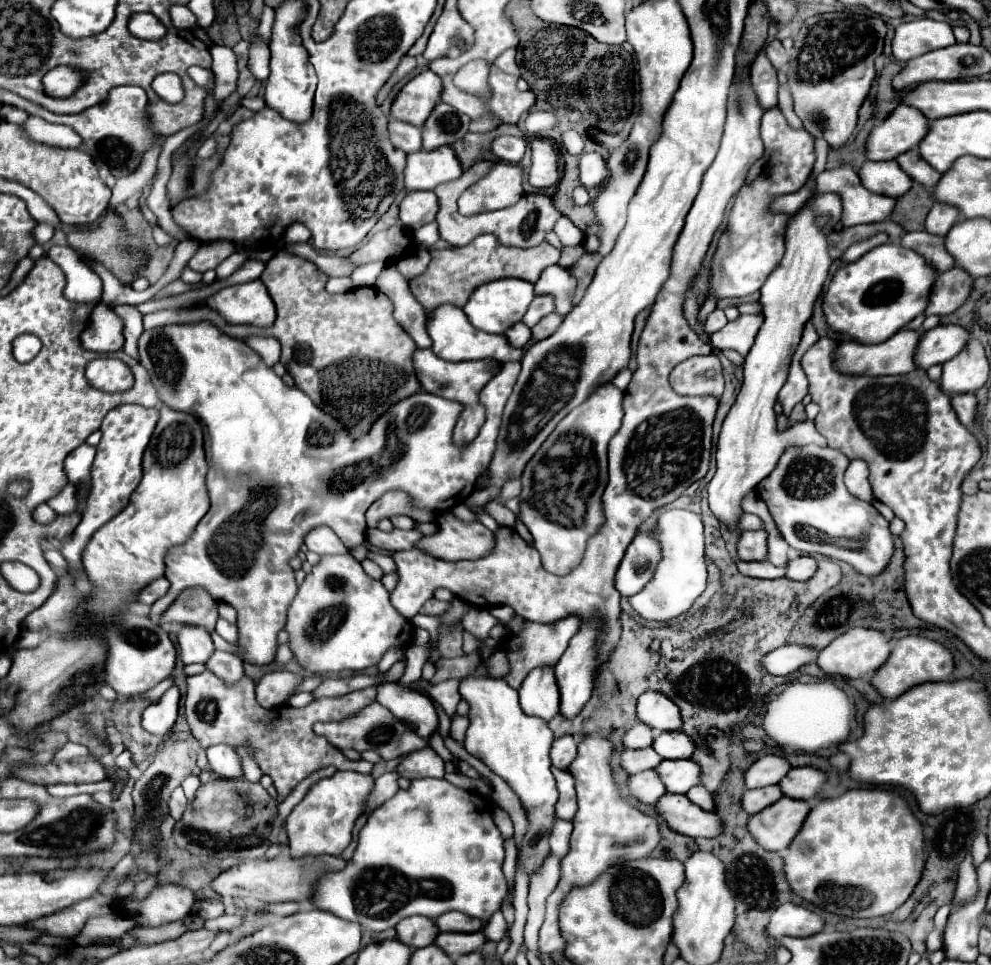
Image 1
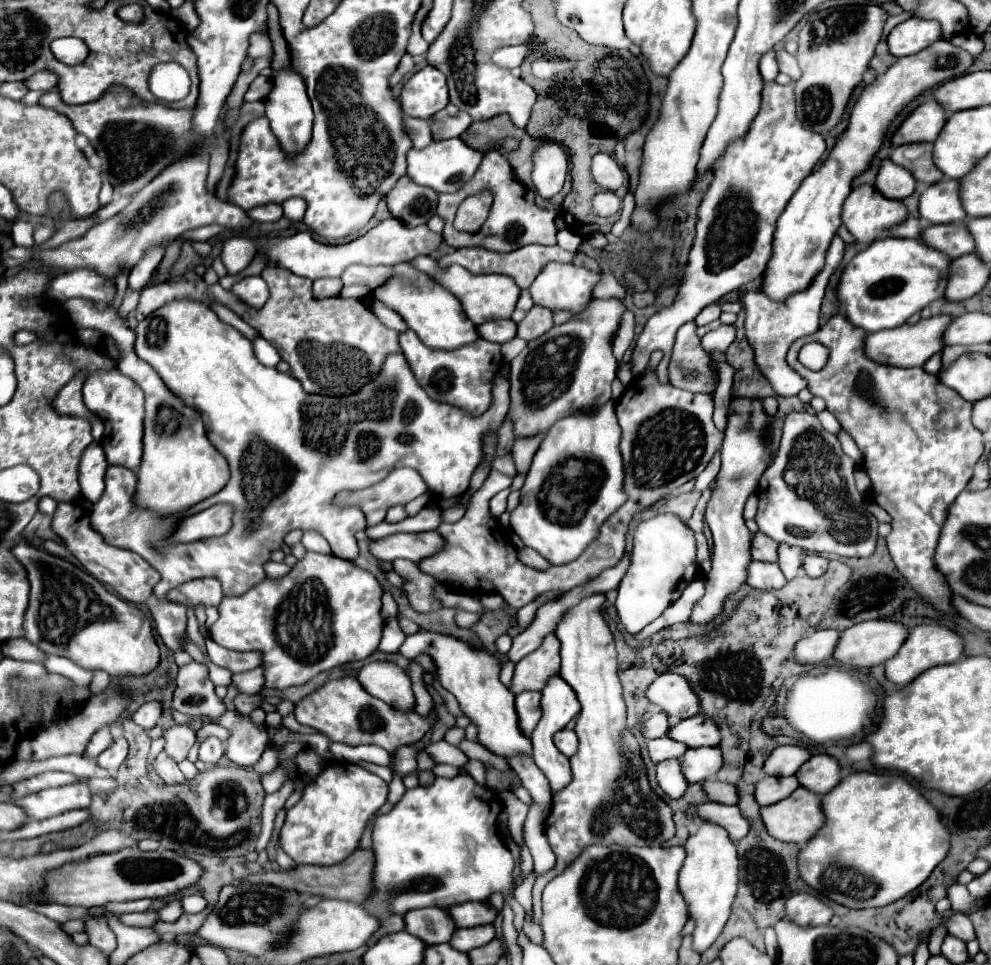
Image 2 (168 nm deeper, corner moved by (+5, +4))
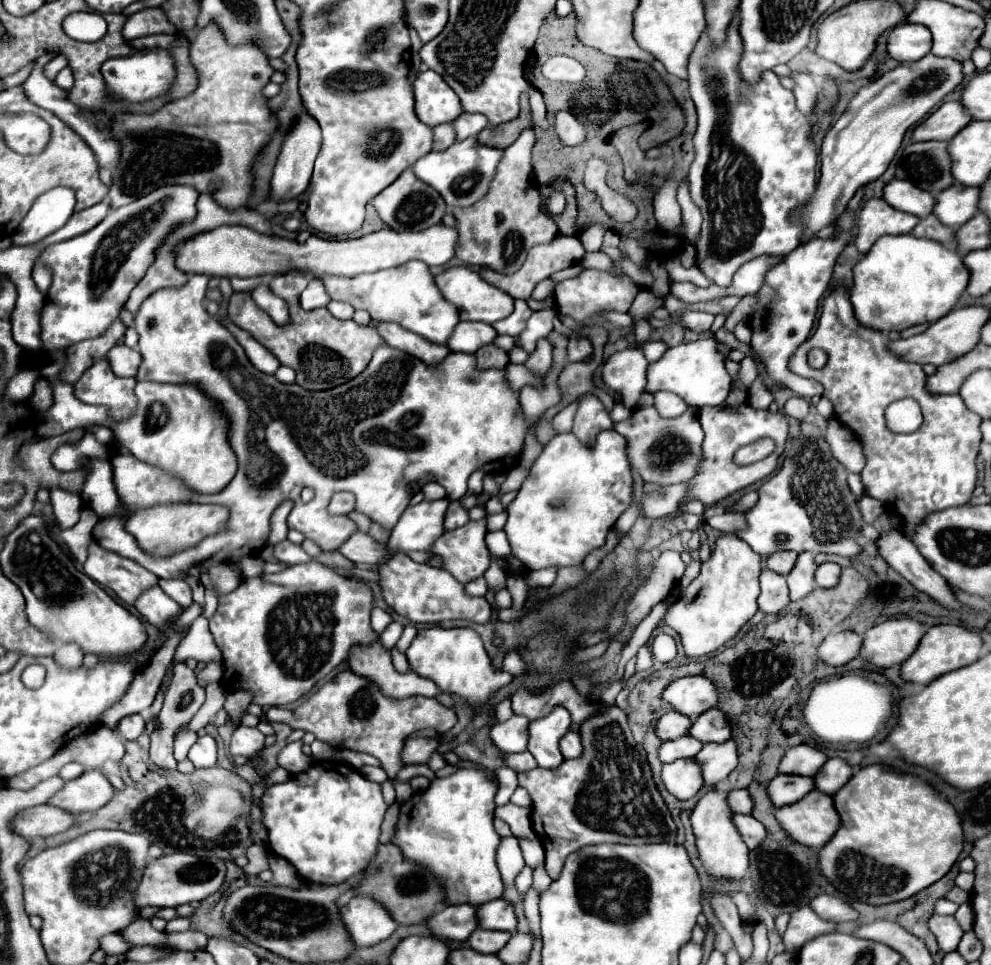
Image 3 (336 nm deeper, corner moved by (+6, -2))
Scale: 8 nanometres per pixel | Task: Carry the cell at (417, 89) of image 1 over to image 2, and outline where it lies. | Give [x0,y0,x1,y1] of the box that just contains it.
[399,65,449,119]

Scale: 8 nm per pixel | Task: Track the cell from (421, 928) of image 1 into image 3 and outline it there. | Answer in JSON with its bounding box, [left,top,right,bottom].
[428,905,478,941]

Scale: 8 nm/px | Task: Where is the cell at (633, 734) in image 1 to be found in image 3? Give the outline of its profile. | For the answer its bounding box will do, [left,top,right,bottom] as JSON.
[656,709,692,741]

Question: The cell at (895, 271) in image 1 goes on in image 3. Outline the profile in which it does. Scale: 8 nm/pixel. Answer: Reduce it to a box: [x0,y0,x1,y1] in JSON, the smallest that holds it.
[850,233,970,331]

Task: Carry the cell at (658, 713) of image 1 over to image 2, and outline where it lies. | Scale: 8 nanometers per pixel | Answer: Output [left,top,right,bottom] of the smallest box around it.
[645,673,697,721]

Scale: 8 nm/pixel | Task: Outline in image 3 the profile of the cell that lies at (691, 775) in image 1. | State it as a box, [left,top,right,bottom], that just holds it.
[696,739,738,787]

